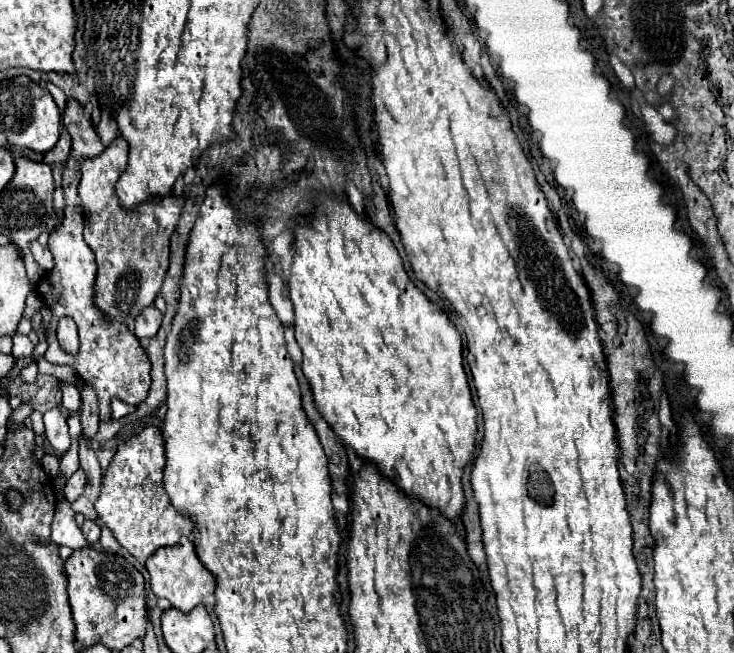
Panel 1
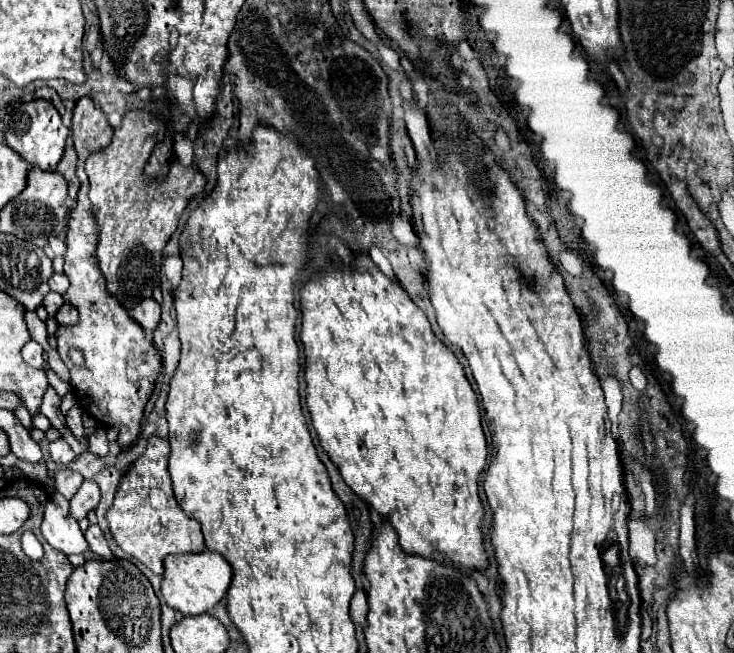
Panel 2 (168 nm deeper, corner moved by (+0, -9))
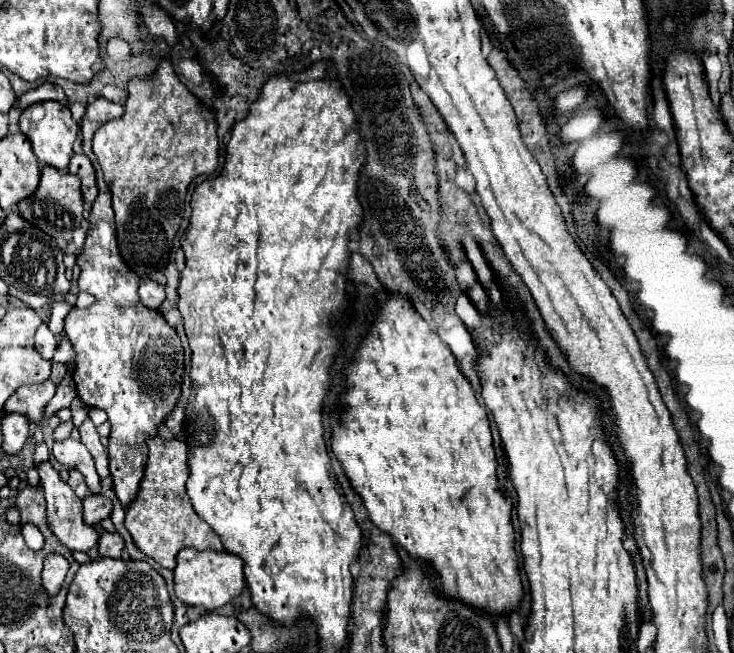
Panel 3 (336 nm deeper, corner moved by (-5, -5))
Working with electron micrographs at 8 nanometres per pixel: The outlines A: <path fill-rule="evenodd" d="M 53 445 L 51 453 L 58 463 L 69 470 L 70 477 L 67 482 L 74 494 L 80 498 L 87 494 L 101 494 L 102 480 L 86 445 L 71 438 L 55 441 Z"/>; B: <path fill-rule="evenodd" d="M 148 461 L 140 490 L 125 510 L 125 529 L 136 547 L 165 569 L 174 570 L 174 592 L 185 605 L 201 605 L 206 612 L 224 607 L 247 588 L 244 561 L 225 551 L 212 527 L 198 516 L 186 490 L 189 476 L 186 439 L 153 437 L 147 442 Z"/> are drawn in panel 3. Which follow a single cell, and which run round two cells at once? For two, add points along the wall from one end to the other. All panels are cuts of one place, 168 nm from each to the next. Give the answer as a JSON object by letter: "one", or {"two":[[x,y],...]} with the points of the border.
{"A":{"two":[[68,469],[76,469],[81,474],[89,493]]},"B":{"two":[[224,550],[198,550],[190,546],[184,547],[176,554],[174,569]]}}

